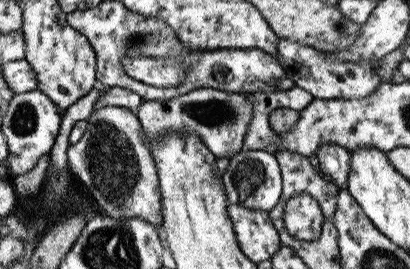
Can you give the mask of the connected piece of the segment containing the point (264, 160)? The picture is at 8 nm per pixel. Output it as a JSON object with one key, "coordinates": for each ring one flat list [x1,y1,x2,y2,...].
{"coordinates":[[265,150,237,152,222,173,223,187,228,203,242,205,247,209,269,212,276,206,282,194,282,175,276,154]]}

